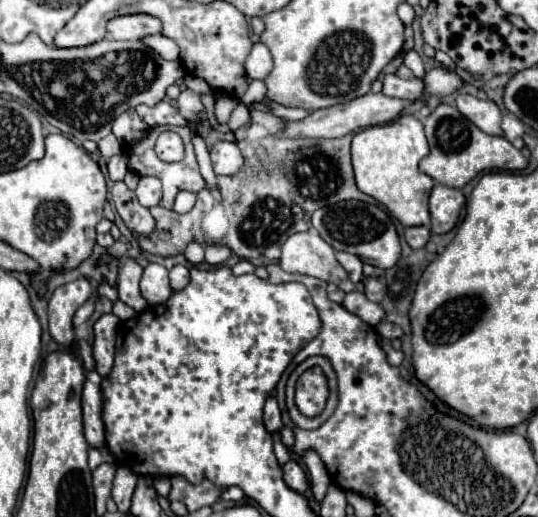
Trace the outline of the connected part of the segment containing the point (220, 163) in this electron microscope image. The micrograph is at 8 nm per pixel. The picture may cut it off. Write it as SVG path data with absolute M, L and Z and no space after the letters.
M236 142L214 144L214 148L210 150L210 158L214 164L214 172L222 174L222 176L234 176L244 164L244 158L242 158Z

